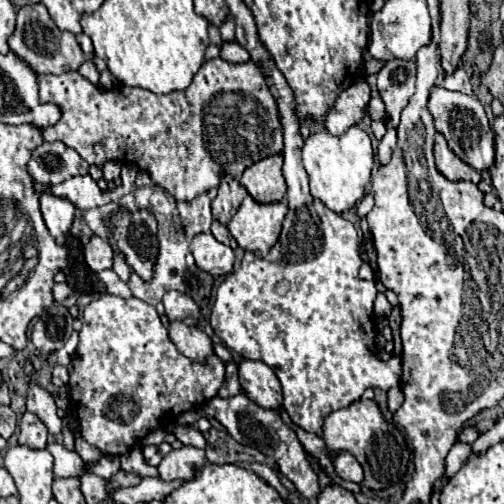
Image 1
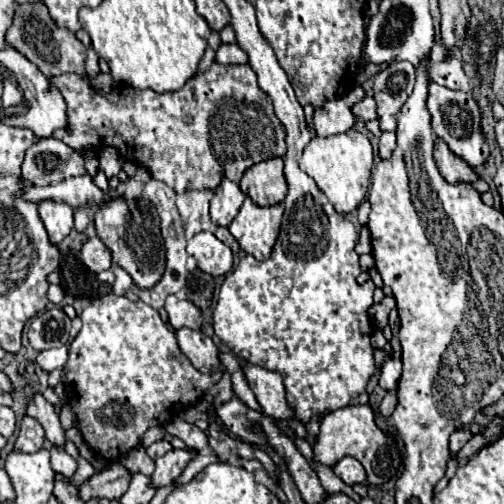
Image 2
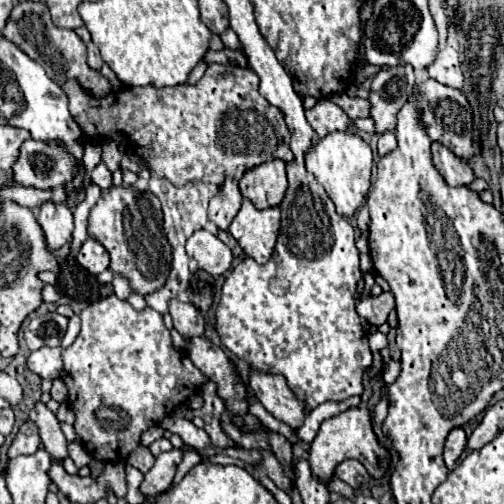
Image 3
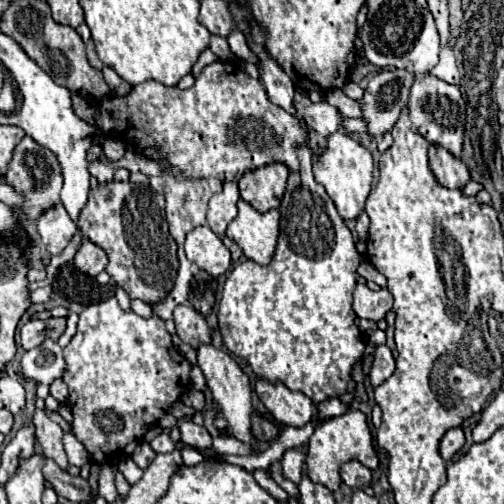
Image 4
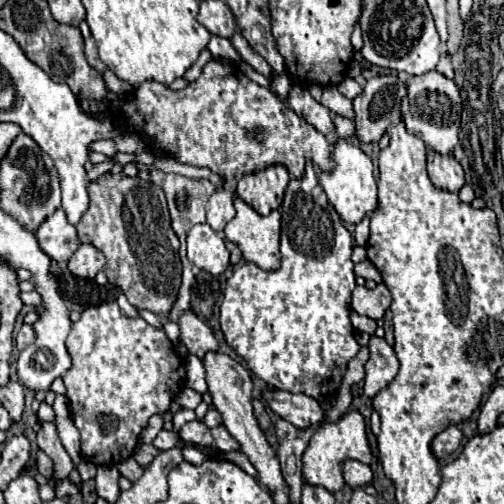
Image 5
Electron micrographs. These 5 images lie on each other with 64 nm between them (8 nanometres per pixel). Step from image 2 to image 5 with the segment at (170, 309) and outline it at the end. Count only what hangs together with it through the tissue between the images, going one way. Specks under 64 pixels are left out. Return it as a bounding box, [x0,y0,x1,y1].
[178,310,218,360]

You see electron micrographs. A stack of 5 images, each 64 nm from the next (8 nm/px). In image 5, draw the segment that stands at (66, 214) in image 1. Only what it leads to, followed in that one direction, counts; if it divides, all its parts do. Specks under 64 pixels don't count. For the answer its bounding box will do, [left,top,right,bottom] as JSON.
[36,208,78,266]

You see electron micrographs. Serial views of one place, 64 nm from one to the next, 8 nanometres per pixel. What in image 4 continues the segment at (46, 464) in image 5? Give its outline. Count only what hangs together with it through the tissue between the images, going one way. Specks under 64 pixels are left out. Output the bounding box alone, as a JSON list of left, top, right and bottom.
[42,458,90,502]

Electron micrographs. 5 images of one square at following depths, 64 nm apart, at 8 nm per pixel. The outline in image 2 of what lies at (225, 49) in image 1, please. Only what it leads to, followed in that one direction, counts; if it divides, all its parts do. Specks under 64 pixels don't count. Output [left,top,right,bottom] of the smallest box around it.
[214,44,248,64]

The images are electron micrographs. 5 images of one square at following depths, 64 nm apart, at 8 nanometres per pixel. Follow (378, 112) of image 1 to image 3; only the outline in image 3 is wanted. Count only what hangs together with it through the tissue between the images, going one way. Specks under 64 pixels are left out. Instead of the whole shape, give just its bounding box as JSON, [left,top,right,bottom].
[330,92,370,120]

